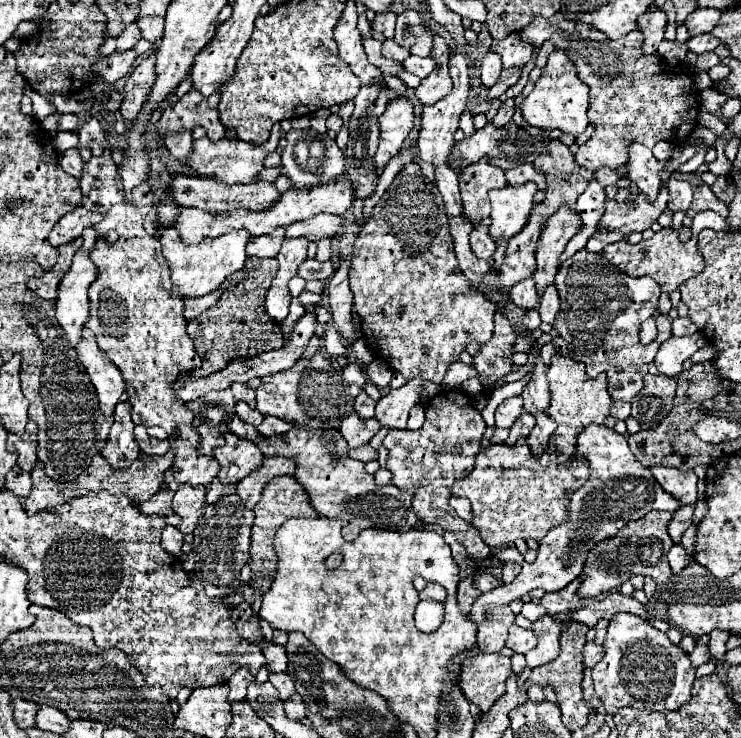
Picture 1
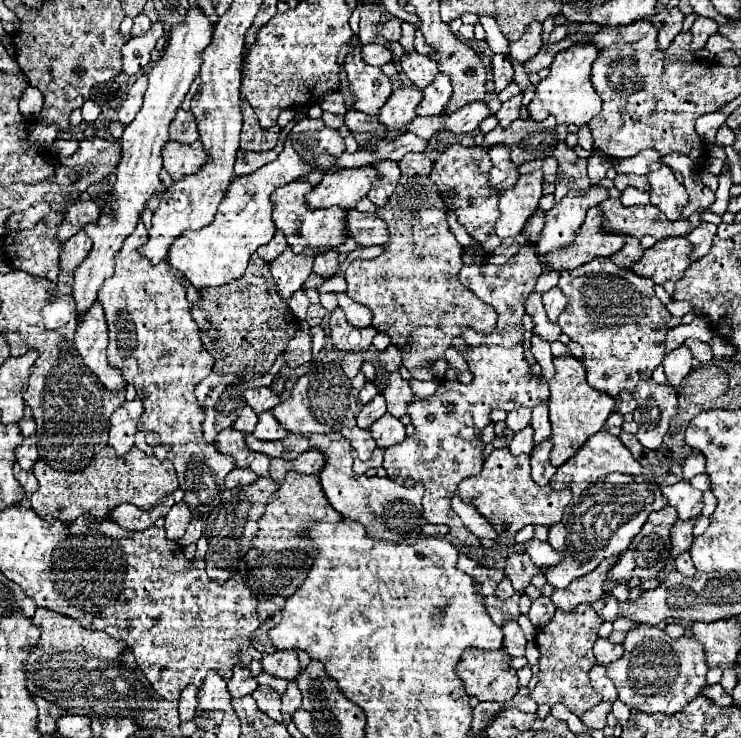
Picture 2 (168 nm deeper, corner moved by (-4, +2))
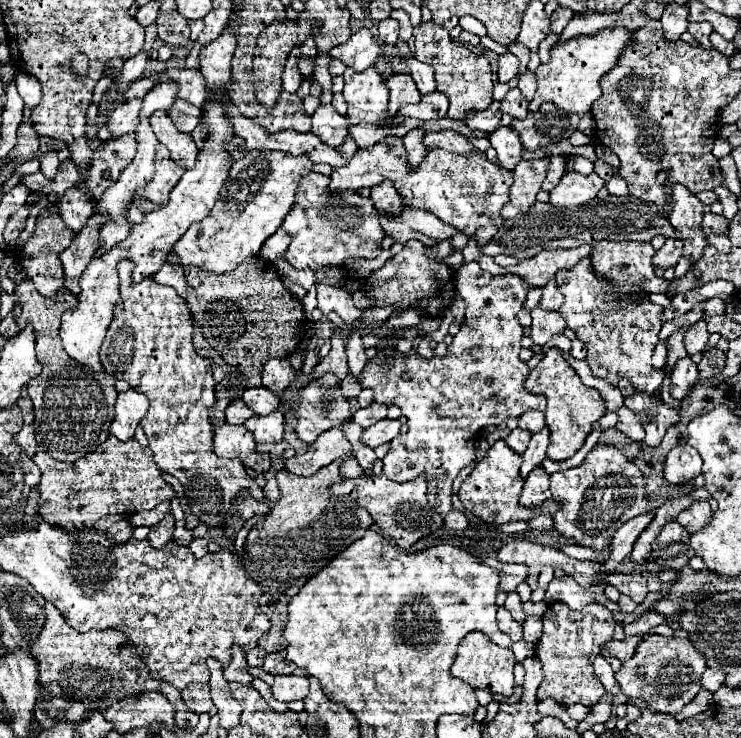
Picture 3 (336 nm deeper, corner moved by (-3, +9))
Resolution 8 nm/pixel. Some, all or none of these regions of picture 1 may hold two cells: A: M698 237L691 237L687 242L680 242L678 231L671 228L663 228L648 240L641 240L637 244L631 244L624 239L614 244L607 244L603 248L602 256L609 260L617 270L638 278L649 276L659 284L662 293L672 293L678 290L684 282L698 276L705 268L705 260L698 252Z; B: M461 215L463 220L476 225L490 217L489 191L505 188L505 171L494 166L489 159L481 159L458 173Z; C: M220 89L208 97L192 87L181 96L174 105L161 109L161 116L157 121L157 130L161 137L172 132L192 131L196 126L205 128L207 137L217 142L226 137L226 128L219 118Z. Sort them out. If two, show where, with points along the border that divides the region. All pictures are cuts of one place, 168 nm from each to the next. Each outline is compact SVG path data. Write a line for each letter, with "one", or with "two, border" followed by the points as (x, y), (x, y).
A: one
B: one
C: one

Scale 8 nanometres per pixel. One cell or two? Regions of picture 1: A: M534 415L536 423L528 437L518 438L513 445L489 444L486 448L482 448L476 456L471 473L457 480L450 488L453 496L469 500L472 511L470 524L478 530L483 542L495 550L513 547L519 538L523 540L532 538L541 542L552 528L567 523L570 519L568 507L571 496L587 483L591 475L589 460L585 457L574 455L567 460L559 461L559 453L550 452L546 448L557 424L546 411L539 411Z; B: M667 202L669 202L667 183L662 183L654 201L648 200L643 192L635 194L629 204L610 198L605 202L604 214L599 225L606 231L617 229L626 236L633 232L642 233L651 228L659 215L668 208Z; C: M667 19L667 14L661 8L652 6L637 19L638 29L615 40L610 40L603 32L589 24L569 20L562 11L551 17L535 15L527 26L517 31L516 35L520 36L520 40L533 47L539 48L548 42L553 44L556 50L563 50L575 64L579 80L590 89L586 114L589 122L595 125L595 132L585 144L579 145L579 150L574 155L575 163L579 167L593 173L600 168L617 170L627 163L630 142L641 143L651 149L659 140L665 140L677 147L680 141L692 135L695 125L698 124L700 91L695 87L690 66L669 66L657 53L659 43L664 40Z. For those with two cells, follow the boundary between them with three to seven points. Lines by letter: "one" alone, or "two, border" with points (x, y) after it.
A: two, border (526, 437), (528, 446), (536, 454), (542, 448), (545, 448)
B: one
C: two, border (637, 29), (643, 34), (640, 45), (641, 50), (646, 54), (656, 53)

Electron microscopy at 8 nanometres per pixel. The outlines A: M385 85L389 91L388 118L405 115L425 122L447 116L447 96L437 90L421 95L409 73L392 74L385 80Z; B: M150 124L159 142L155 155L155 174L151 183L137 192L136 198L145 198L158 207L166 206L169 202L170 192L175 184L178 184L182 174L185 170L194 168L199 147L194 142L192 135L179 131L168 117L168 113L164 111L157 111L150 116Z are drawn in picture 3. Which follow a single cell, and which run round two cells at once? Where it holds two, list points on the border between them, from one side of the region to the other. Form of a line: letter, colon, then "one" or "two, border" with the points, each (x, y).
A: two, border (421, 95), (417, 102), (405, 105), (398, 112), (399, 115)
B: two, border (159, 144), (163, 144), (166, 147), (169, 155), (184, 170)

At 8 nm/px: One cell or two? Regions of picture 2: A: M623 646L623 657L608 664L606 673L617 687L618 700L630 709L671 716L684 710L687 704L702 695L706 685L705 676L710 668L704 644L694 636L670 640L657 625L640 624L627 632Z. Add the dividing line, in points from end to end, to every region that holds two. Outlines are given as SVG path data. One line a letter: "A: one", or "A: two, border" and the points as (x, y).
A: one

